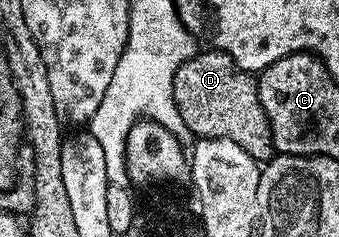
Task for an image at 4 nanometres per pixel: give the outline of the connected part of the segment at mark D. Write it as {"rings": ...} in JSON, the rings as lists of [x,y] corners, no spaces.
{"rings":[[[198,51],[175,74],[173,101],[177,103],[183,122],[198,137],[231,138],[235,146],[243,146],[258,162],[273,159],[275,149],[267,114],[259,102],[256,79],[242,72],[226,52]]]}

